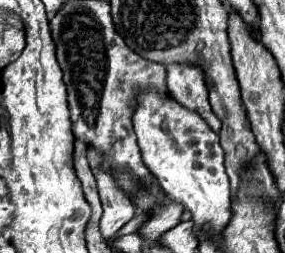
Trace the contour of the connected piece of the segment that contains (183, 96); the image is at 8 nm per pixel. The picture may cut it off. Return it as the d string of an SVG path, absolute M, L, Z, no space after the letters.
M167 65L167 89L179 105L201 115L209 123L209 127L215 133L219 133L221 121L211 111L207 99L207 85L203 81L203 71L199 67Z

